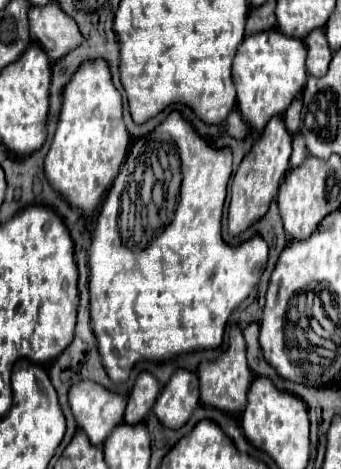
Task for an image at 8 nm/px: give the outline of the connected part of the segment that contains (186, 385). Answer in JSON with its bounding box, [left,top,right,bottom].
[155,369,199,429]

